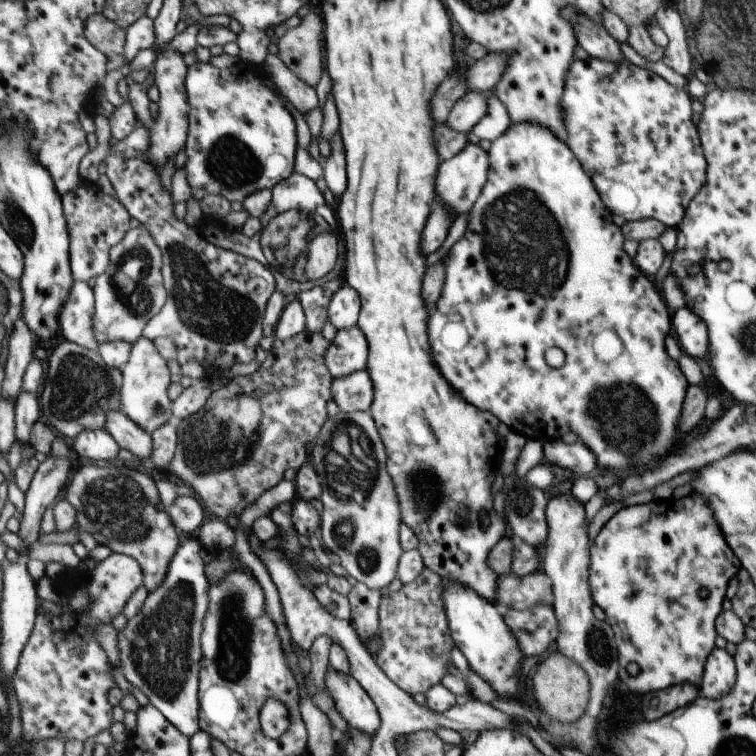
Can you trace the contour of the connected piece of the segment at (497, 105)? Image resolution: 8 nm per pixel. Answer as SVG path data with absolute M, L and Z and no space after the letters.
M488 96L488 112L486 116L474 126L472 132L480 140L496 140L512 126L511 116L507 106L497 96Z

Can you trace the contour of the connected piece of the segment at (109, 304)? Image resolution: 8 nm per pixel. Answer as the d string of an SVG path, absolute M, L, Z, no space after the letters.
M147 225L133 228L111 252L111 267L96 279L98 310L94 316L100 344L110 340L137 343L152 322L167 307L170 290L164 274L164 250Z

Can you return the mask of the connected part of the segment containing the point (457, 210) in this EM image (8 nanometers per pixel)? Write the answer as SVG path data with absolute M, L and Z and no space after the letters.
M469 143L440 168L440 200L456 214L466 214L487 184L491 154Z

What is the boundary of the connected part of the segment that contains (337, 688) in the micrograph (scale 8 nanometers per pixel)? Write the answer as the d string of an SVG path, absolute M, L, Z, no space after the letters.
M329 668L324 680L326 692L332 696L338 712L340 712L347 724L350 724L356 730L360 730L360 732L364 732L364 734L375 734L381 725L378 709L366 690L358 684L356 678L351 674L342 674L342 672L336 672L334 668Z

